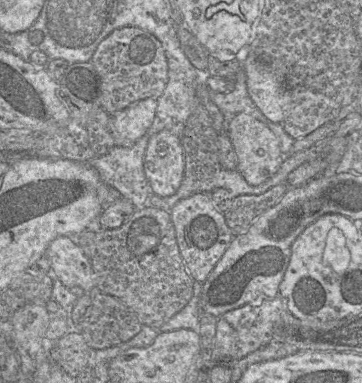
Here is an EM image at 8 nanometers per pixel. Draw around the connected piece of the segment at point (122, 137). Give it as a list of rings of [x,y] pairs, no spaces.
[[[146,98],[112,116],[115,146],[130,147],[144,136],[155,118],[157,99]]]

